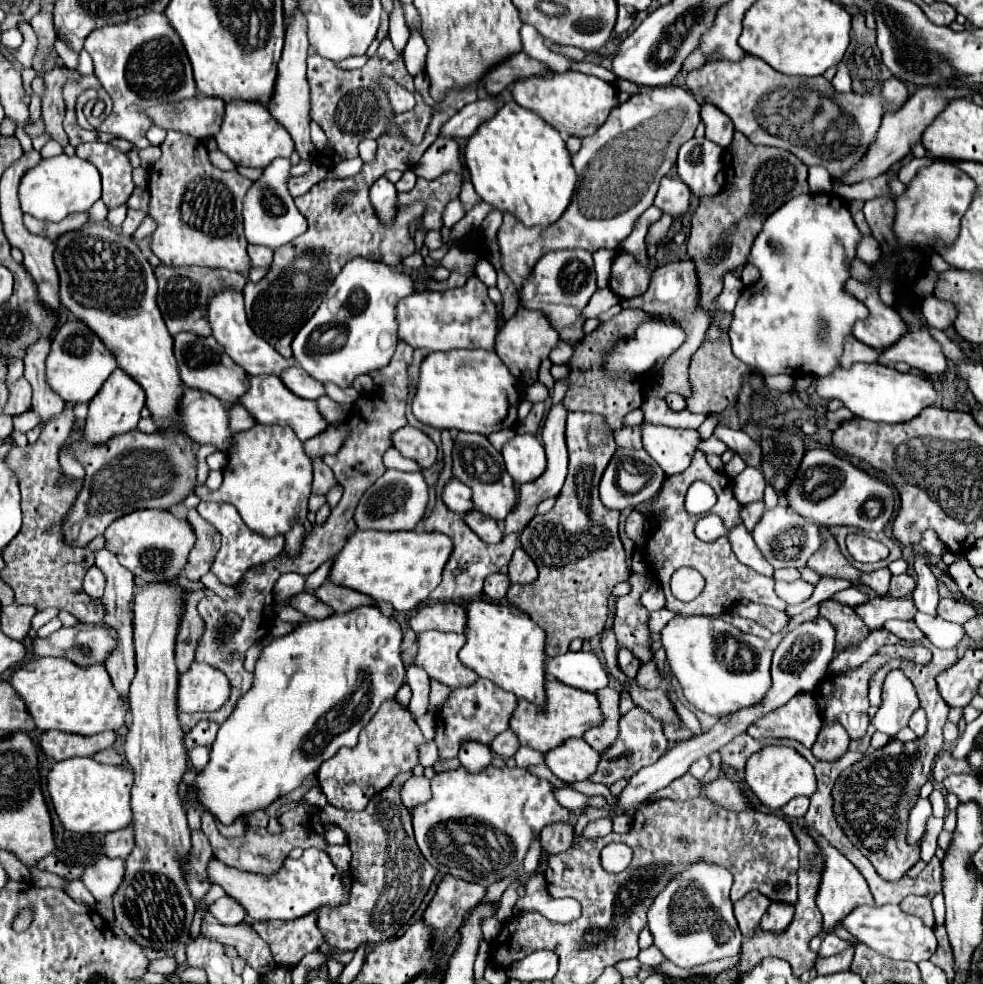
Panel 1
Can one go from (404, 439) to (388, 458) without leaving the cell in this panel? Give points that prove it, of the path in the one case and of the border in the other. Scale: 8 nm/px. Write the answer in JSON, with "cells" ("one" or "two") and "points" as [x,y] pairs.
{"cells":"two","points":[[392,446],[395,447],[395,449],[397,449],[397,451],[399,451],[399,453],[401,453],[403,457],[416,461],[422,470]]}

